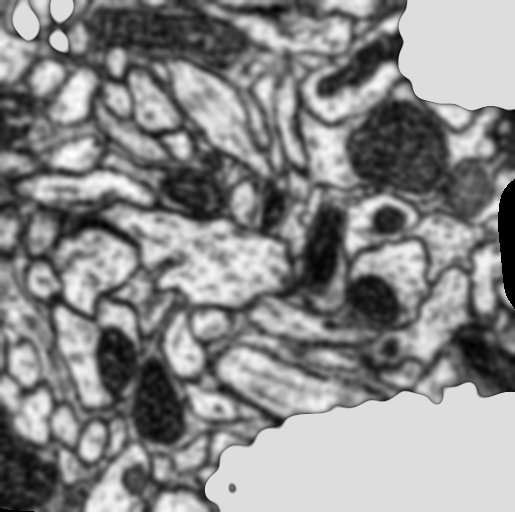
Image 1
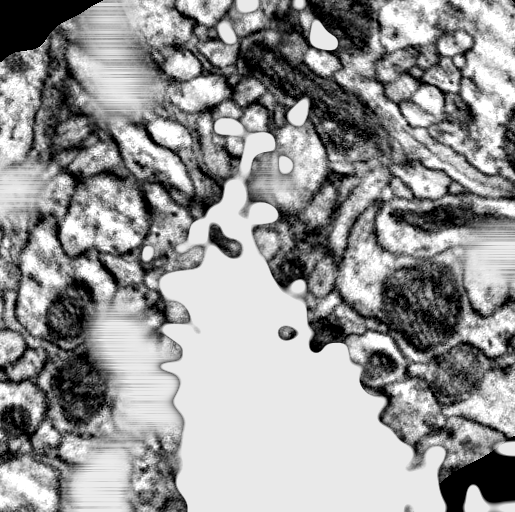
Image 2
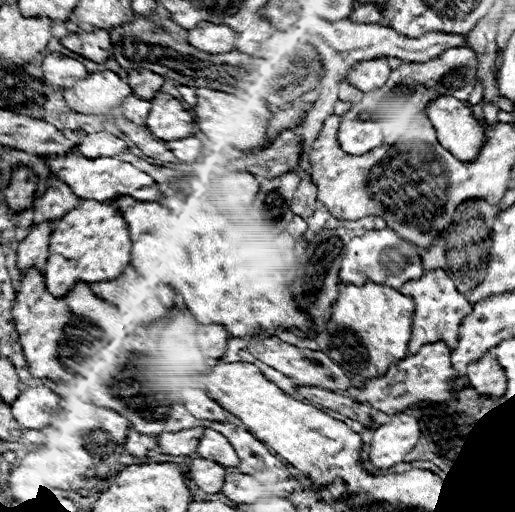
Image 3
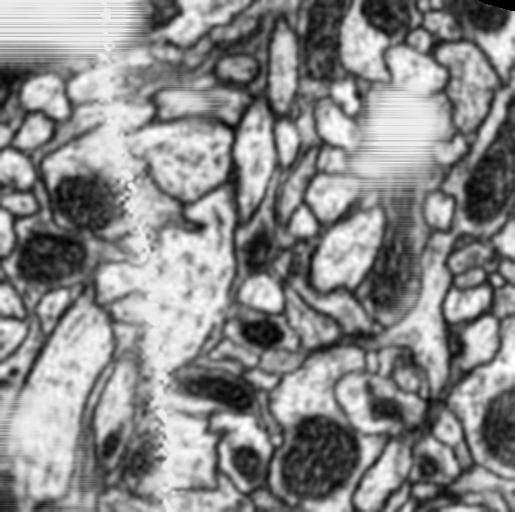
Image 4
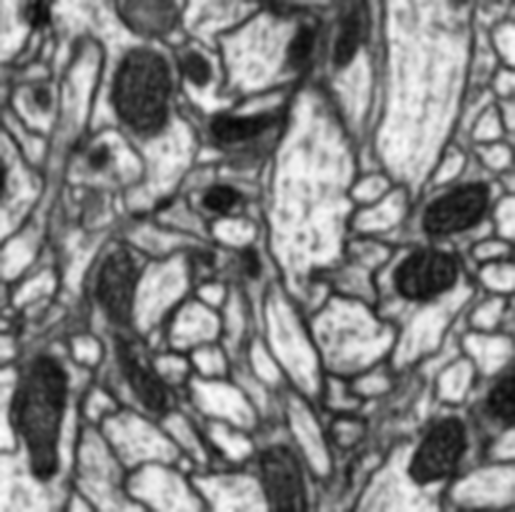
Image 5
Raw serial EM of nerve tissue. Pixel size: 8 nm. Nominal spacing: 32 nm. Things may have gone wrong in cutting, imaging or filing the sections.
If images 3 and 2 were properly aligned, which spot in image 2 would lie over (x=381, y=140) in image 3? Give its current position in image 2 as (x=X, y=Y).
(x=414, y=249)

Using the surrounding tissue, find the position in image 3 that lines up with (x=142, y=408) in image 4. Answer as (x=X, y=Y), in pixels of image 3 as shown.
(x=307, y=340)

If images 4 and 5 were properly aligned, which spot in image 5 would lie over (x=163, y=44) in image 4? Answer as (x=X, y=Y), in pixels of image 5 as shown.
(x=411, y=432)

